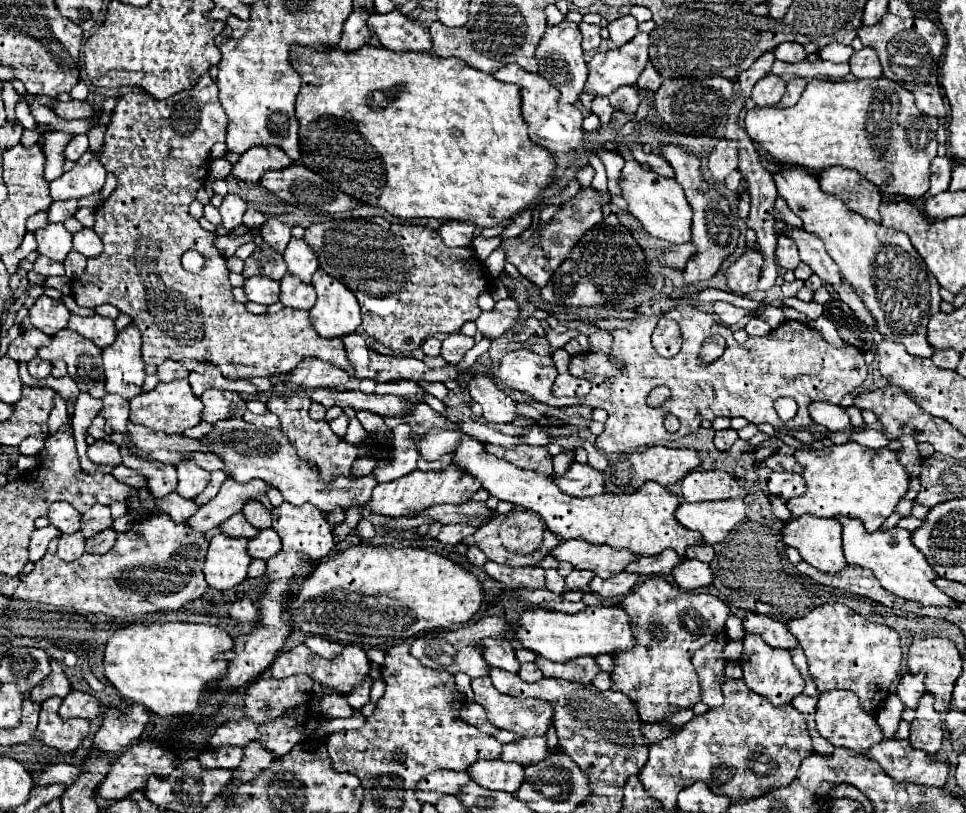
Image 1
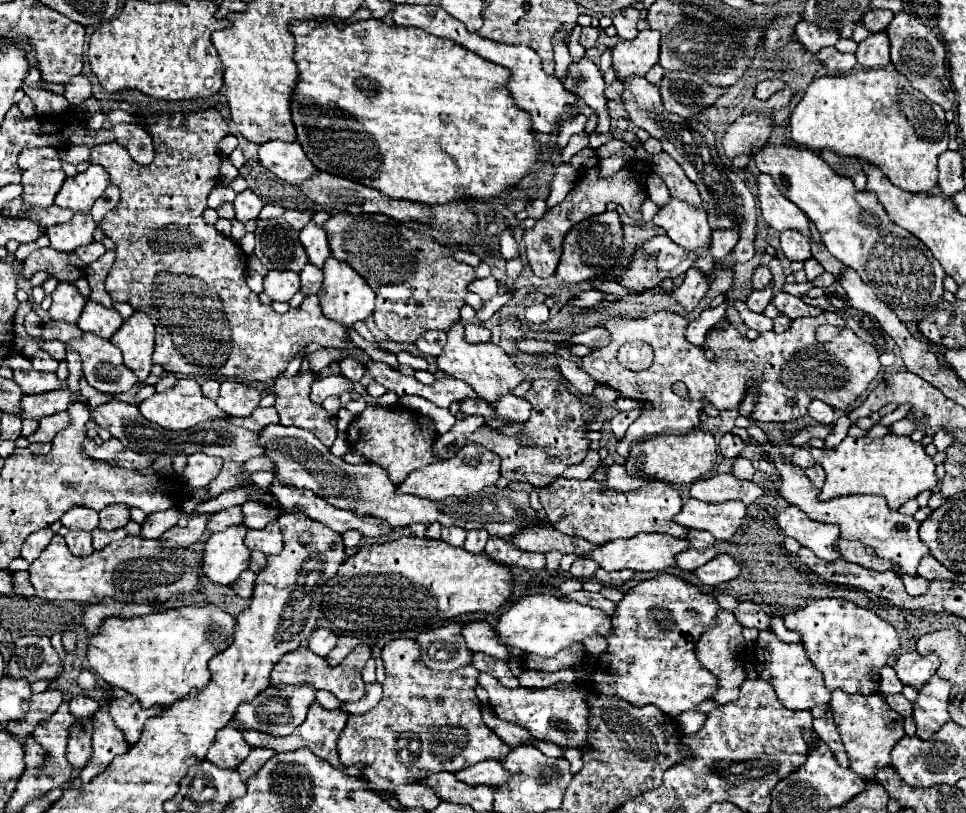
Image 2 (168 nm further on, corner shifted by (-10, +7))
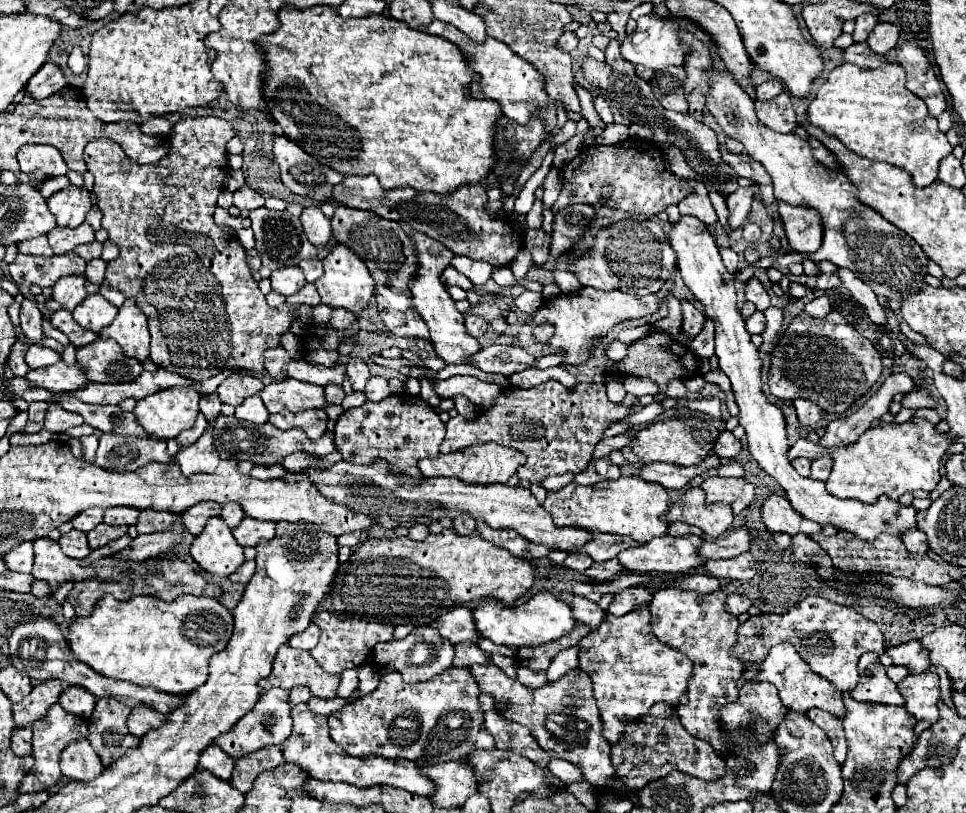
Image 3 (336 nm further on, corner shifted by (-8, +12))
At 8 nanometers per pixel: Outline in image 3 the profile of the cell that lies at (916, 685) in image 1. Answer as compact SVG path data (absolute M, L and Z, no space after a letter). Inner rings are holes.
M910 640L906 644L886 648L886 654L894 660L894 664L906 666L910 672L924 672L930 666L928 650L920 646L918 640Z

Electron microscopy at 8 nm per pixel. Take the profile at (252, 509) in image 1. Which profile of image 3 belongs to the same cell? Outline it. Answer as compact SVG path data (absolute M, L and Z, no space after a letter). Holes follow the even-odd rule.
M224 504L218 516L220 516L230 528L236 528L236 526L240 524L240 520L244 518L244 510L242 510L242 506L238 506L238 504Z

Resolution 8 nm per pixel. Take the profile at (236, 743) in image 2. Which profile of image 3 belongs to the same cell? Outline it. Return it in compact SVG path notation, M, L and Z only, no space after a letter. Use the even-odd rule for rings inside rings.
M208 746L200 756L198 770L208 770L220 780L230 780L230 774L234 770L234 760L226 754L222 754L222 750L218 746Z

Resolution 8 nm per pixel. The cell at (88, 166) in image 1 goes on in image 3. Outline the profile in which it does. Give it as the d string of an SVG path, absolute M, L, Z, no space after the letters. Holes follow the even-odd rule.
M74 186L50 196L46 202L50 206L50 212L56 218L56 226L64 226L64 228L80 226L88 214L88 210L92 208L90 192L78 190Z

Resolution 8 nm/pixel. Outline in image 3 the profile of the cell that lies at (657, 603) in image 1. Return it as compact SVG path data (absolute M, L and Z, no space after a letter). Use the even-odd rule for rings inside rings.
M646 606L620 618L606 614L602 624L578 642L578 668L592 678L594 698L602 718L602 736L614 744L622 740L624 726L630 720L642 718L652 704L678 704L680 696L686 694L692 662L682 652L656 640Z

